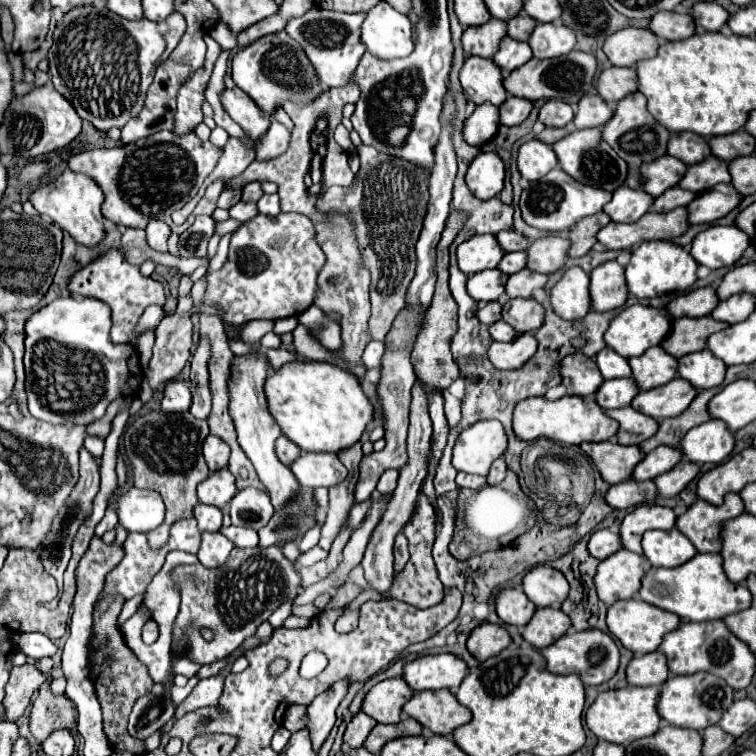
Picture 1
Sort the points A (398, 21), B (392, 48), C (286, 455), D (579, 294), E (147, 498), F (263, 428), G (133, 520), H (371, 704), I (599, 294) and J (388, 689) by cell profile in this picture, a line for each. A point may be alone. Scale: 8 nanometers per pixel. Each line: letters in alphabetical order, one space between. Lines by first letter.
A B
C
D
E G
F
H J
I

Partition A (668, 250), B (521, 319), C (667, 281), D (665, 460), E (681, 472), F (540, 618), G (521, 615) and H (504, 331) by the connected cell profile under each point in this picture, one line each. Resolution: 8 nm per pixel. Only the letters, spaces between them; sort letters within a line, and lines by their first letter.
A C
B
D
E
F
G
H

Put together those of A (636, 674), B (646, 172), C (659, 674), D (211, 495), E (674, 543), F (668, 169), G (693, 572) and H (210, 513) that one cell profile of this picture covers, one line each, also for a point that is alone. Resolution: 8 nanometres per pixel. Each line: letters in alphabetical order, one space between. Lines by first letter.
A C
B F
D
E
G
H

